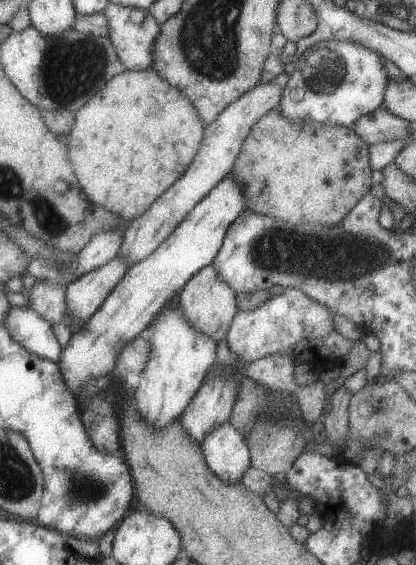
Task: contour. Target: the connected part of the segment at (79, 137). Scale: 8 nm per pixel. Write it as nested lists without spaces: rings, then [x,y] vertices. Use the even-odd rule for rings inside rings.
[[[152,67],[114,75],[74,113],[68,161],[84,195],[122,221],[140,217],[190,167],[204,137],[196,107]]]

